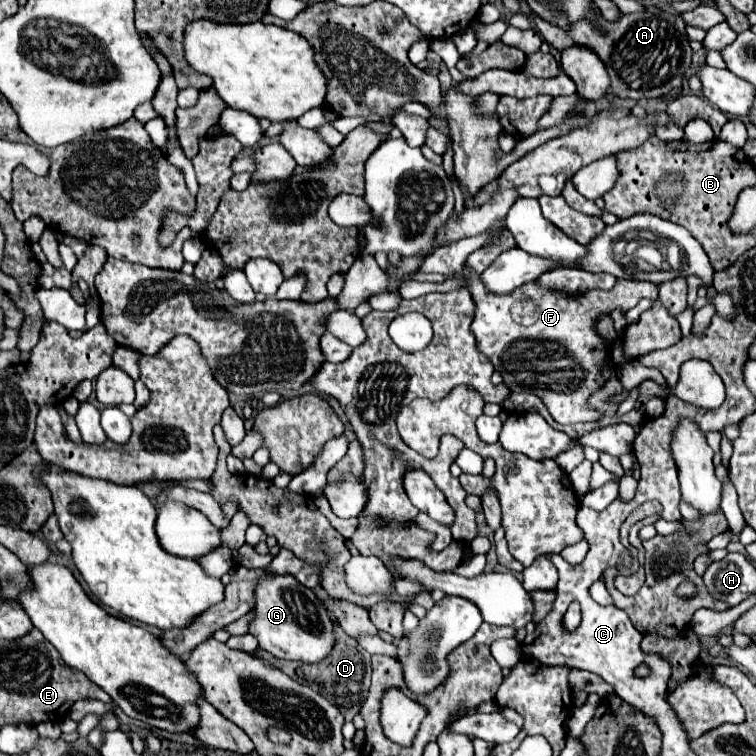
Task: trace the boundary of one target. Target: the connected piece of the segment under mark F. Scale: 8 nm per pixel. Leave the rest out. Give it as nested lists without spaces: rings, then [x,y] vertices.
[[[465,267],[463,273],[469,277],[467,289],[477,303],[471,323],[477,349],[491,359],[503,383],[513,393],[539,395],[553,419],[563,425],[597,421],[601,415],[587,407],[587,397],[607,379],[601,367],[607,363],[609,351],[603,337],[593,331],[593,323],[605,311],[617,307],[627,311],[643,297],[657,299],[657,287],[647,281],[617,279],[611,291],[563,297],[563,293],[551,293],[551,289],[539,289],[539,285],[527,283],[509,295],[493,295],[479,285],[479,275],[473,269]]]

